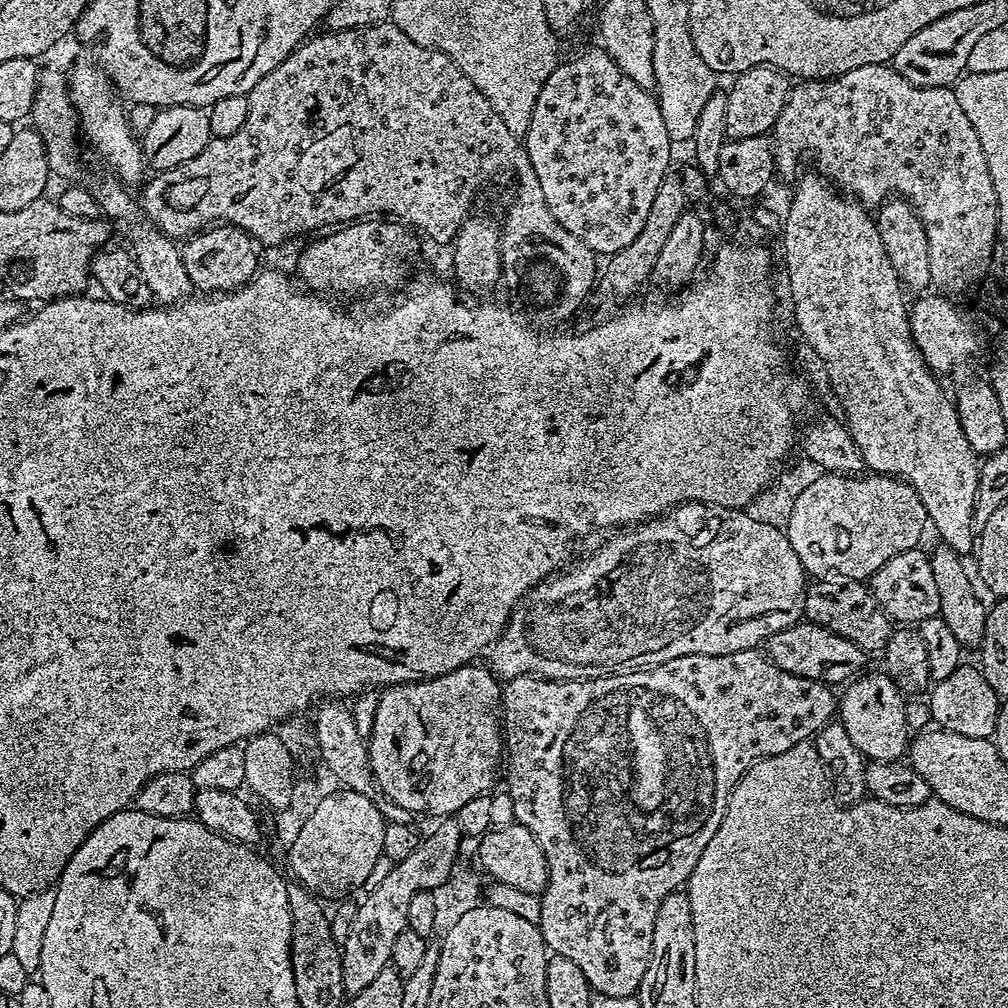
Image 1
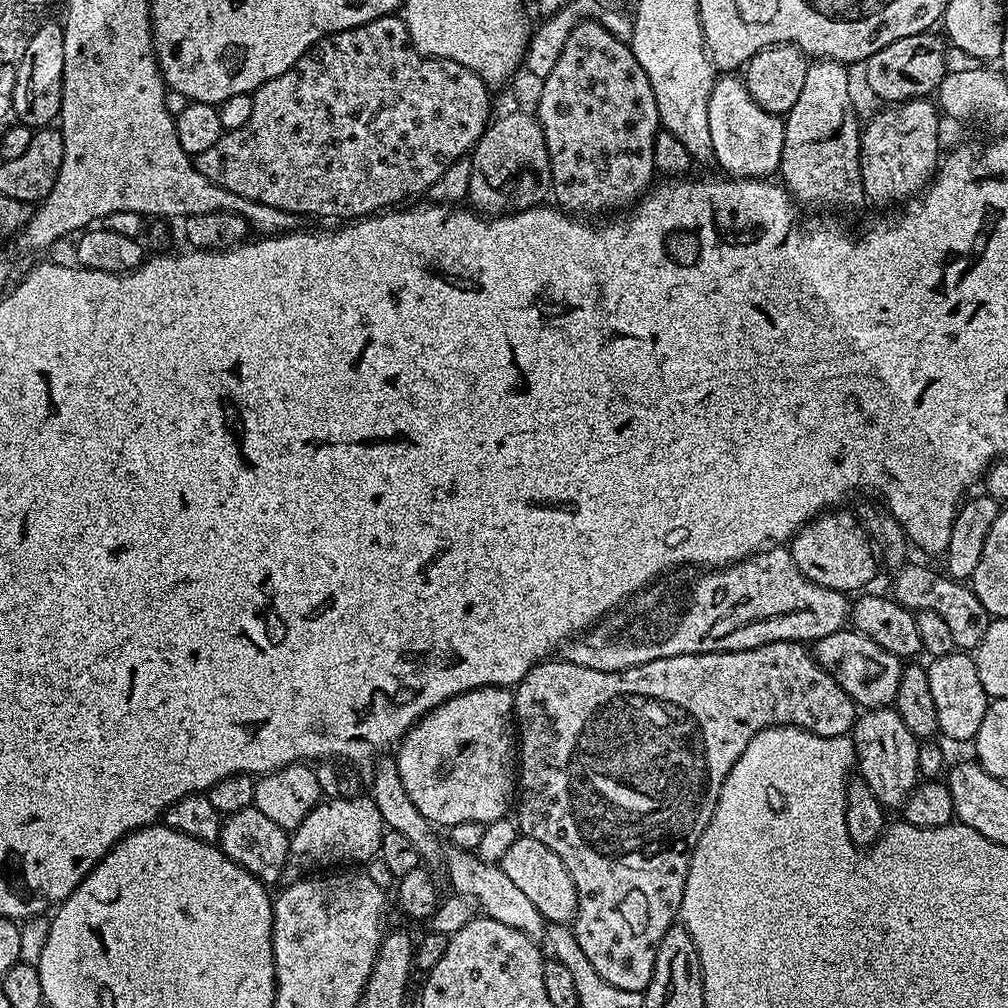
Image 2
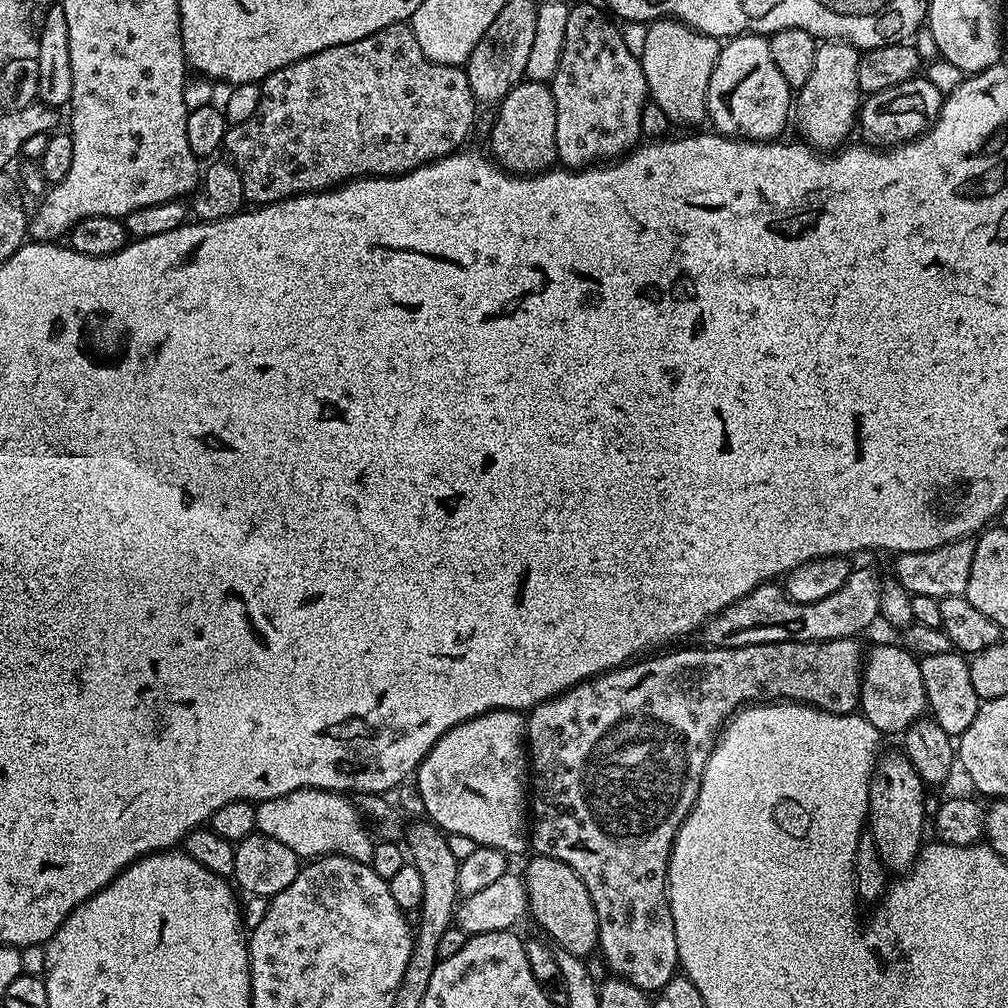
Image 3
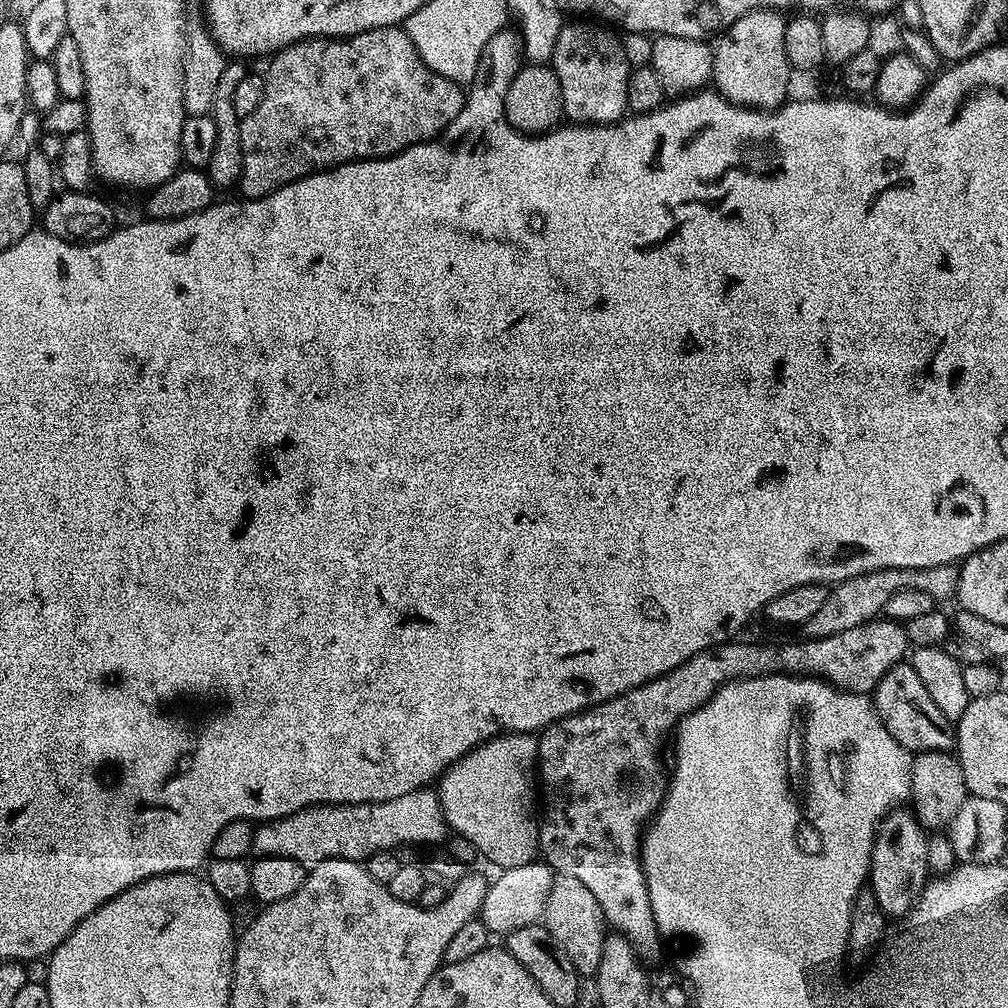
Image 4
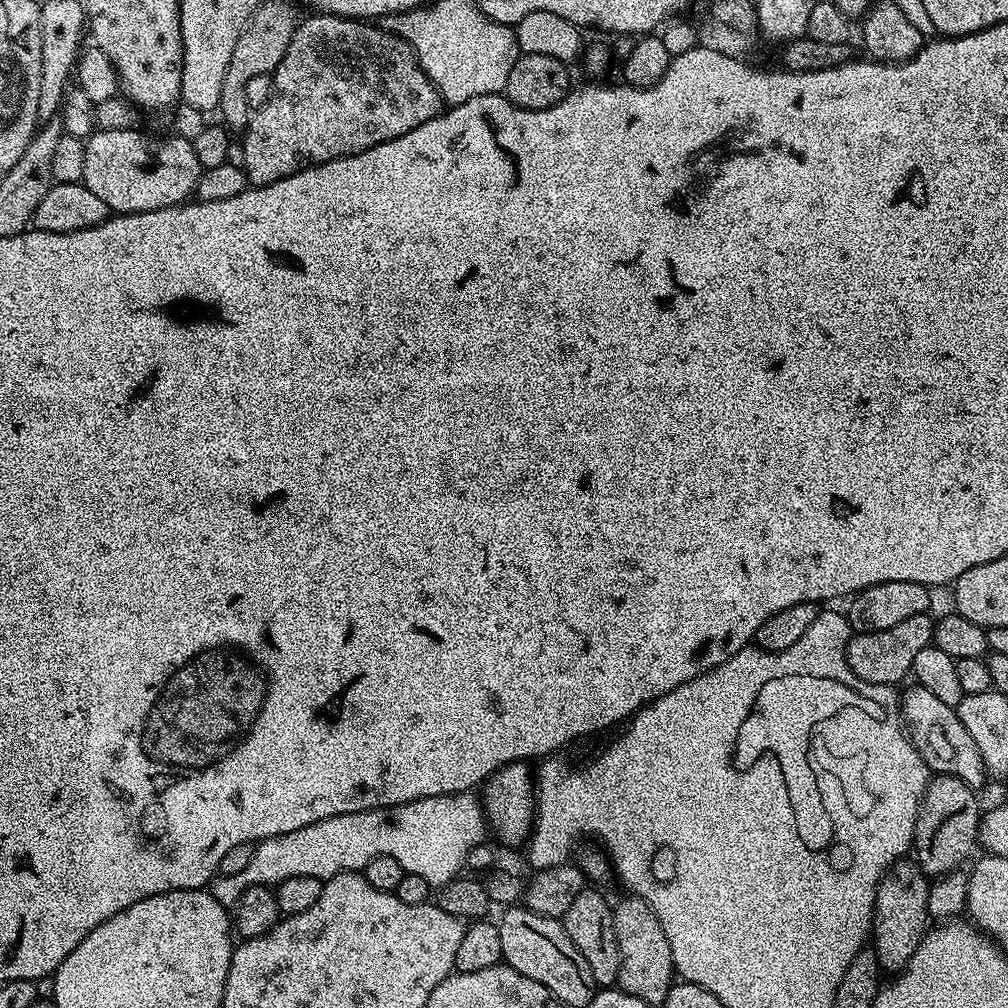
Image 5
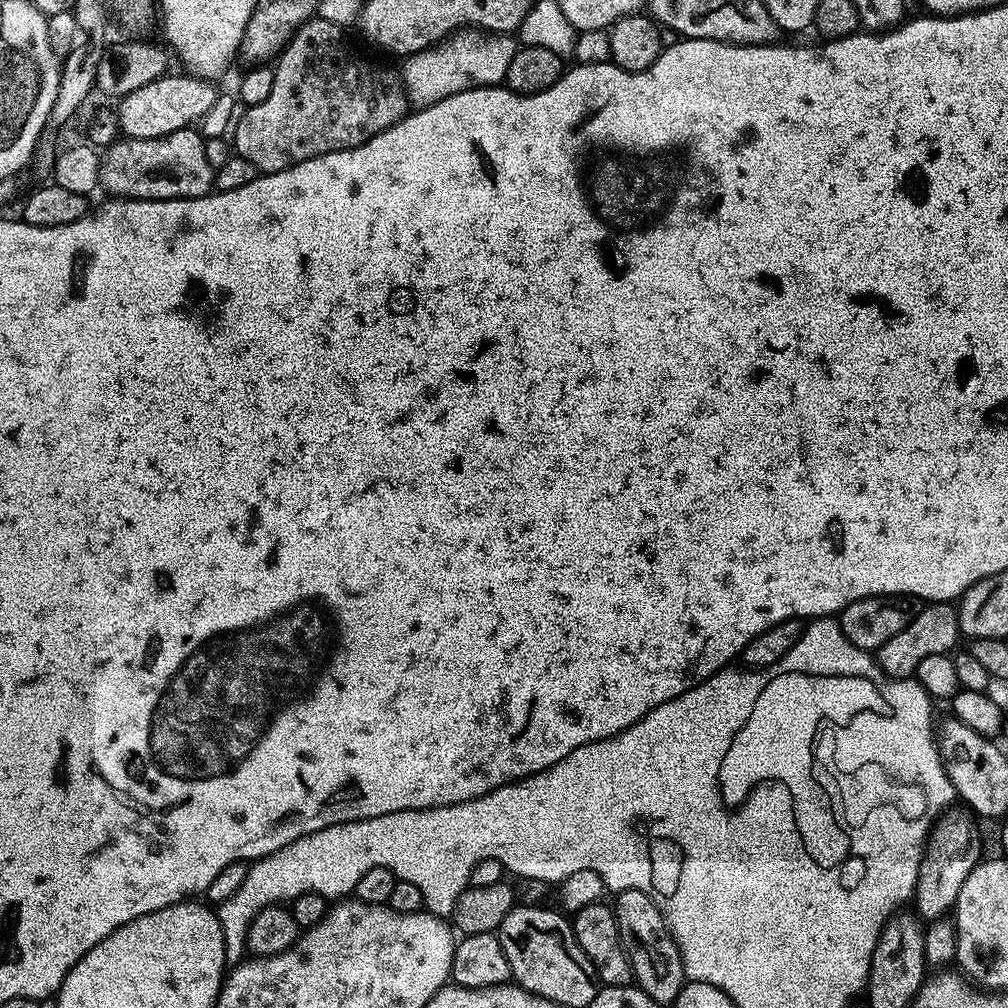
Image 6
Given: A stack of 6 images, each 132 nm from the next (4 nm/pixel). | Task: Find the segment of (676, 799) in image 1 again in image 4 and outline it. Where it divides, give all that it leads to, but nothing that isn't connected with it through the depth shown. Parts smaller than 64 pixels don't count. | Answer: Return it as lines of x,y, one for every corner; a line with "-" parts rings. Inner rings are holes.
887,618
869,620
862,626
854,626
854,630
842,630
842,634
833,636
821,636
819,638
808,638
805,644
788,644
780,652
780,664
785,673
807,674
812,678
828,681
843,692
858,692
861,694
875,693
876,683
894,667
901,663
909,651
908,633
903,623
-
729,642
720,645
715,650
700,652
694,658
690,658
682,666
678,666
673,672
668,672
665,676
660,676
656,680
642,685
640,688
631,688
628,692
616,696
612,700
605,700
589,707
586,712
576,712
573,716
562,718
558,723
551,724
543,729
538,736
538,780
544,783
544,816
540,820
540,850
539,855
543,863
549,864
559,875
578,878
594,898
598,898
598,906
602,906
604,918
609,929
615,930
632,945
641,961
656,960
660,956
662,941
660,931
654,922
654,914
650,906
650,894
644,878
644,867
640,865
640,842
642,839
642,826
647,825
660,809
660,804
664,801
666,791
666,768
660,765
660,743
664,740
664,735
671,733
677,723
689,716
695,708
701,708
711,696
723,684
728,684
732,680
743,680
749,676
766,676
773,671
776,664
776,652
772,648
759,648
756,644
736,644
740,642

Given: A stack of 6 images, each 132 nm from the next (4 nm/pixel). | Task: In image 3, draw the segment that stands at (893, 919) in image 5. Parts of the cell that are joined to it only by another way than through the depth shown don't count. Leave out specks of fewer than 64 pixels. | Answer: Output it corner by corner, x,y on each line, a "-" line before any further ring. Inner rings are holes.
899,751
881,755
872,770
872,781
868,787
868,818
867,827
874,838
874,846
878,846
878,854
882,858
884,867
892,874
903,874
912,867
916,857
920,855
920,849
925,843
924,824
926,828
926,816
924,820
924,791
926,785
923,778
914,770
907,756

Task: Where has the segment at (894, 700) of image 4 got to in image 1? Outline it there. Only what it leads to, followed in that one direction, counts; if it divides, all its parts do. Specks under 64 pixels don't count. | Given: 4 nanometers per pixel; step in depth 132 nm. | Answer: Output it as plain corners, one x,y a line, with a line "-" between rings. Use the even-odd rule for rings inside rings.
807,622
791,624
788,628
778,630
778,634
774,634
766,642
766,655
772,661
772,664
790,674
798,674
802,678
819,680
821,684
829,686
837,686
836,684
840,683
840,685
843,685
845,682
861,675
866,668
866,665
864,665
866,654
857,644
834,634
830,630
826,630
822,626

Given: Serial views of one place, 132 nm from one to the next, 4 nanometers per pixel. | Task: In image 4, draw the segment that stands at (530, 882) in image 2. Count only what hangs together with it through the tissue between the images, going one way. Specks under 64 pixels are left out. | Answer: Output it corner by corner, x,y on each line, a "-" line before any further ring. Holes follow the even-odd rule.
557,875
550,886
550,898
546,898
546,910
542,917
543,927
554,938
554,942
570,962
574,962
574,970
581,977
595,977
598,962
602,962
602,946
606,935
606,921
602,906
598,906
598,898
578,882
578,878

